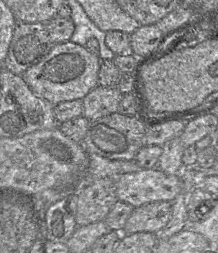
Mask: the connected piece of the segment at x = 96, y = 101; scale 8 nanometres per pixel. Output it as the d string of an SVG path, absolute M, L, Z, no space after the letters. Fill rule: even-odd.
M97 85L83 99L82 116L89 121L118 112L122 93L117 87L102 87Z

